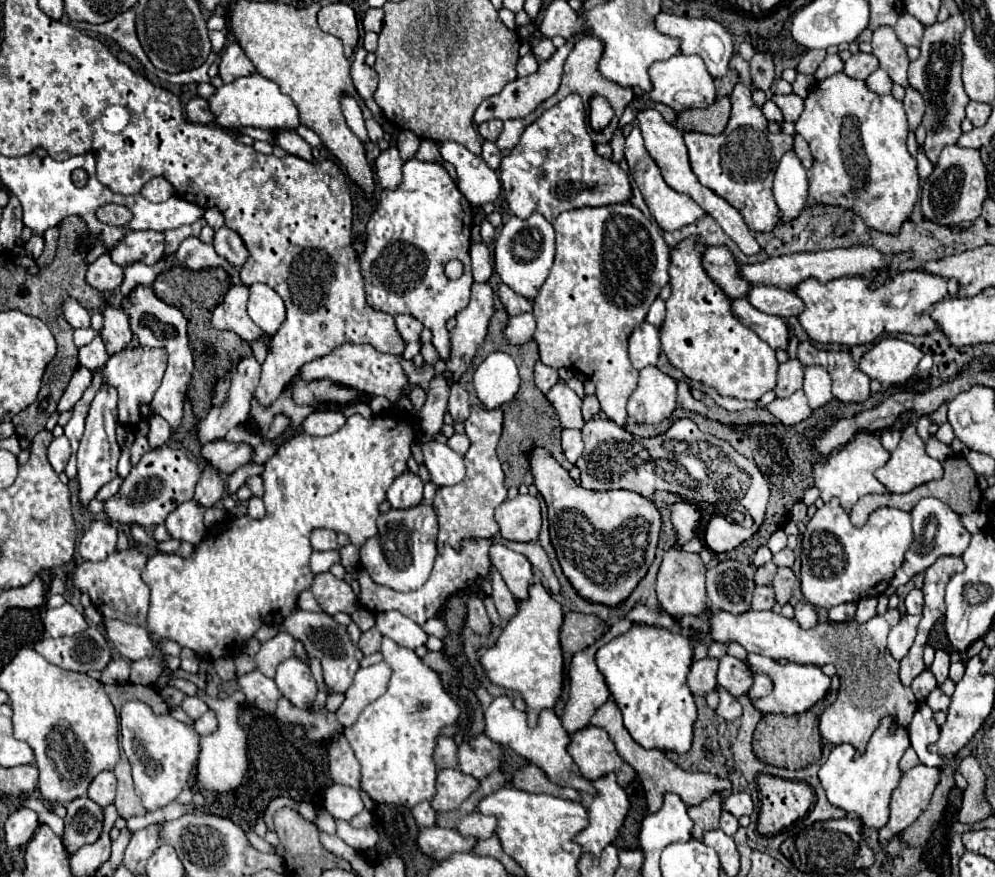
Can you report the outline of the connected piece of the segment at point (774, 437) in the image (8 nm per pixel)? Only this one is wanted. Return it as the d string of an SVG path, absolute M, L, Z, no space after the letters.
M834 399L834 407L832 403L818 409L814 415L812 415L812 421L800 421L798 425L782 425L782 423L776 423L776 425L762 425L762 423L754 423L754 425L722 425L718 421L710 421L708 417L702 417L702 415L696 415L696 413L690 413L690 411L682 411L678 409L676 411L676 417L688 417L692 419L704 433L710 433L710 435L716 435L720 439L726 439L732 443L732 447L742 453L744 457L748 457L750 461L754 461L758 465L758 469L762 471L762 475L766 477L768 485L770 485L770 503L768 503L768 509L766 509L766 519L762 523L762 527L754 533L754 537L750 537L748 541L744 541L740 547L732 549L732 551L726 551L726 553L720 553L716 555L718 561L724 561L724 559L734 559L734 561L740 561L740 563L752 563L752 555L756 553L758 547L766 545L770 535L774 531L778 531L780 527L786 525L788 521L788 515L790 515L790 509L794 503L802 501L802 495L804 491L808 491L810 487L814 487L814 479L812 479L812 467L818 459L818 453L814 449L814 441L826 431L826 427L832 427L840 417L846 417L846 415L854 415L858 411L862 411L864 405L846 405L846 403L840 403Z

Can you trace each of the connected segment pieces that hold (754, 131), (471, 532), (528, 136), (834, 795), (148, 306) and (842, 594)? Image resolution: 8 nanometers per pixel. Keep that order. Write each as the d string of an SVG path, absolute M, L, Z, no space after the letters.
M742 83L734 87L730 101L732 115L722 135L684 133L690 165L698 181L736 207L752 231L772 231L780 221L778 207L772 197L772 179L780 157L792 149L792 137L772 135L768 131L768 121L752 101L752 91Z
M474 405L470 417L464 421L466 435L470 437L470 449L464 455L466 461L466 477L462 483L454 487L440 487L436 491L434 509L438 515L438 549L446 543L460 545L464 539L490 539L498 535L498 525L494 521L494 509L504 503L506 487L504 487L504 473L500 461L496 457L496 445L502 433L502 409L482 409L482 405Z
M578 95L564 97L524 129L520 143L502 157L500 179L508 213L520 219L542 213L546 221L554 221L562 211L622 203L632 195L628 175L620 165L596 155L586 127L586 109Z
M890 715L882 717L878 729L870 737L864 753L860 753L860 755L856 755L856 749L848 743L836 745L832 749L828 761L818 771L820 783L828 795L828 801L832 805L844 809L846 813L858 815L862 819L864 827L880 829L886 825L886 821L890 817L890 811L888 811L890 795L902 777L898 763L900 763L904 751L910 747L910 739L908 739L908 729L896 727L892 731L892 725L894 725L894 717L890 717Z
M136 285L130 291L130 295L124 299L124 311L128 315L130 329L138 337L138 343L142 347L166 349L168 351L166 375L162 379L162 385L154 393L152 407L154 407L154 413L164 417L170 423L170 427L176 431L180 421L182 421L182 405L184 405L184 399L186 399L188 383L192 379L192 371L194 371L194 359L192 359L188 333L186 333L186 319L180 313L180 309L176 309L176 307L164 303L162 299L158 299L156 293L146 285Z
M830 499L814 513L802 539L802 595L824 609L882 595L894 571L902 565L904 551L912 539L908 511L880 507L868 517L864 527L854 527L838 499Z

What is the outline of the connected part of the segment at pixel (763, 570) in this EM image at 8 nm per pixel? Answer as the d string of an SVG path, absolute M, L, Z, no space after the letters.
M762 565L762 567L758 567L758 571L754 575L756 585L770 585L772 579L774 579L774 573L776 573L776 565Z

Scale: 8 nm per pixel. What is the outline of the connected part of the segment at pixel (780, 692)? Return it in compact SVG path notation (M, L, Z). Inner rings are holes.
M748 655L746 663L756 671L756 673L766 673L770 675L772 683L774 683L774 691L768 697L756 699L754 707L760 713L784 713L784 715L798 715L808 711L812 705L816 705L820 699L824 699L824 695L830 689L830 677L822 673L820 667L814 665L798 665L798 663L778 663L770 657L762 657L762 655Z

